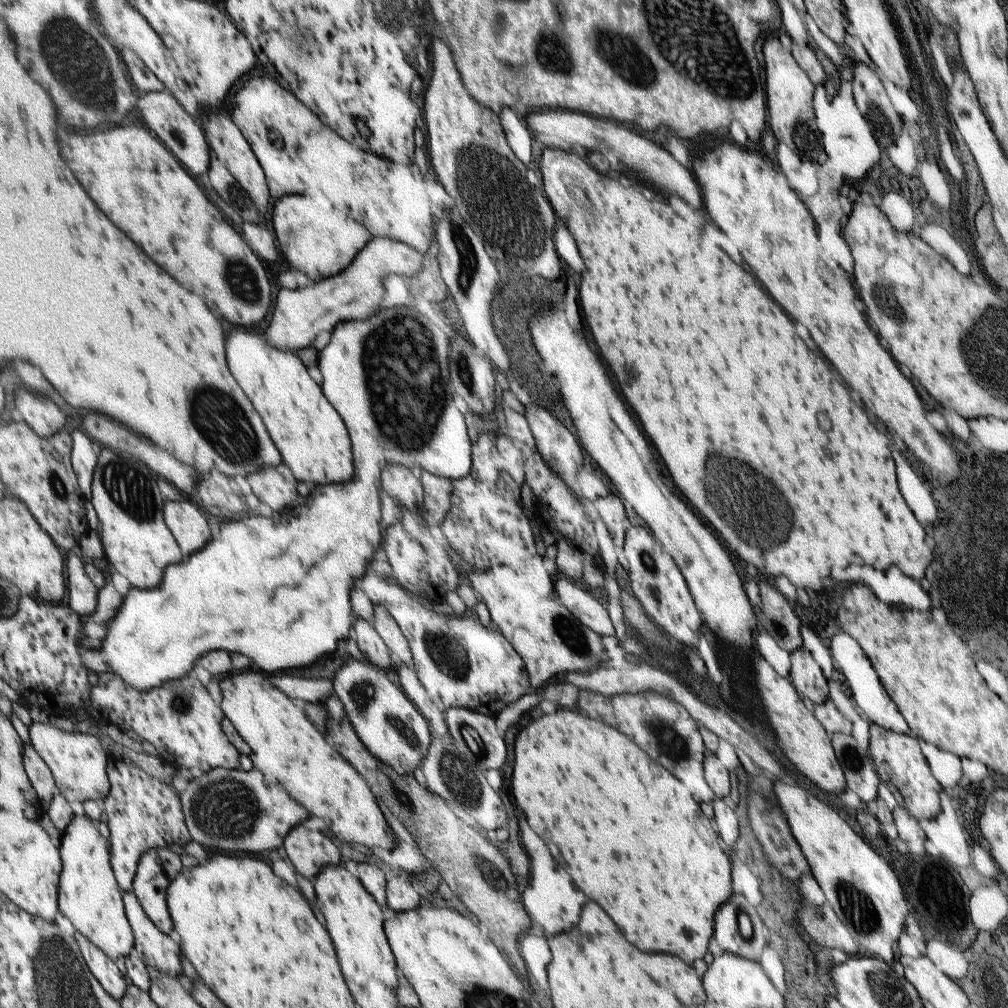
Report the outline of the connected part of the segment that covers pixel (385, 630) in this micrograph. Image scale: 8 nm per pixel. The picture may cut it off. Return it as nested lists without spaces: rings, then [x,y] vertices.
[[[375,603],[372,606],[374,606],[374,630],[378,632],[384,644],[390,648],[390,652],[395,655],[398,663],[413,668],[411,650],[400,626],[396,624],[384,606]]]

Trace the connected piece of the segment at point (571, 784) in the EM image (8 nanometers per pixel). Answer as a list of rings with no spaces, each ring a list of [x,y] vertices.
[[[561,706],[554,714],[546,714],[535,719],[522,730],[522,733],[517,734],[515,754],[514,772],[512,772],[514,800],[522,810],[530,828],[548,844],[548,848],[552,850],[552,856],[562,868],[566,868],[574,884],[590,900],[594,900],[596,904],[602,904],[602,908],[606,908],[606,912],[610,912],[610,916],[618,920],[618,928],[622,928],[622,932],[626,932],[626,936],[630,936],[630,940],[634,940],[634,944],[638,944],[642,952],[650,950],[650,952],[676,954],[676,956],[682,956],[682,960],[686,960],[688,965],[693,965],[698,958],[704,959],[704,954],[708,952],[708,940],[712,938],[712,930],[716,930],[714,914],[717,914],[722,904],[729,903],[732,896],[732,884],[730,884],[732,868],[730,868],[730,860],[720,848],[718,834],[712,820],[704,816],[698,802],[694,802],[694,798],[678,784],[678,780],[668,770],[660,768],[660,764],[654,762],[644,750],[640,750],[628,736],[606,726],[603,721],[592,720],[588,716]]]

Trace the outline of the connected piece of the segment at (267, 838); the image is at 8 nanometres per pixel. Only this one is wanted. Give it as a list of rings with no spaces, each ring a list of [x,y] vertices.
[[[216,768],[216,770],[206,772],[204,776],[194,778],[188,783],[188,788],[181,794],[181,800],[186,813],[186,822],[193,838],[211,851],[218,848],[219,852],[226,850],[231,854],[234,852],[264,854],[264,852],[280,850],[282,846],[285,846],[294,828],[312,816],[308,808],[300,804],[298,800],[294,800],[282,784],[278,786],[268,784],[264,774],[256,769],[246,772],[242,769]]]

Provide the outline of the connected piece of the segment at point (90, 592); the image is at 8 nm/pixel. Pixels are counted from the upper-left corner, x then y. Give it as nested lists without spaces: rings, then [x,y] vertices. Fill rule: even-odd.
[[[72,553],[68,560],[70,570],[70,604],[82,616],[92,616],[98,610],[100,588],[87,572],[88,560]]]

